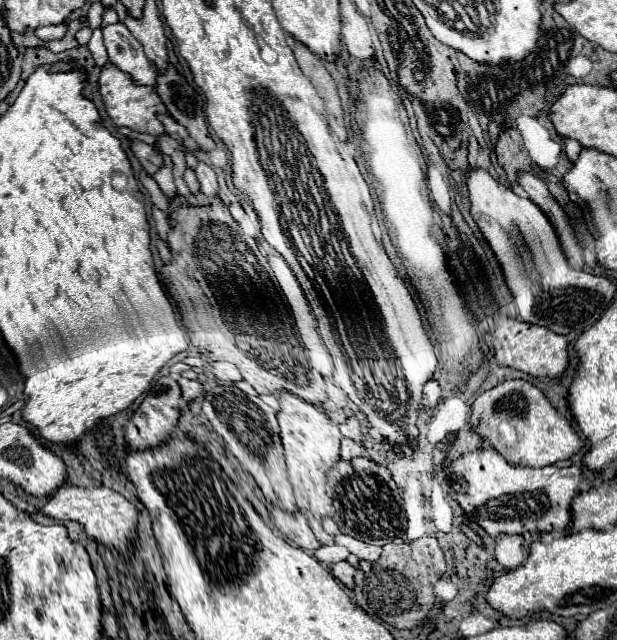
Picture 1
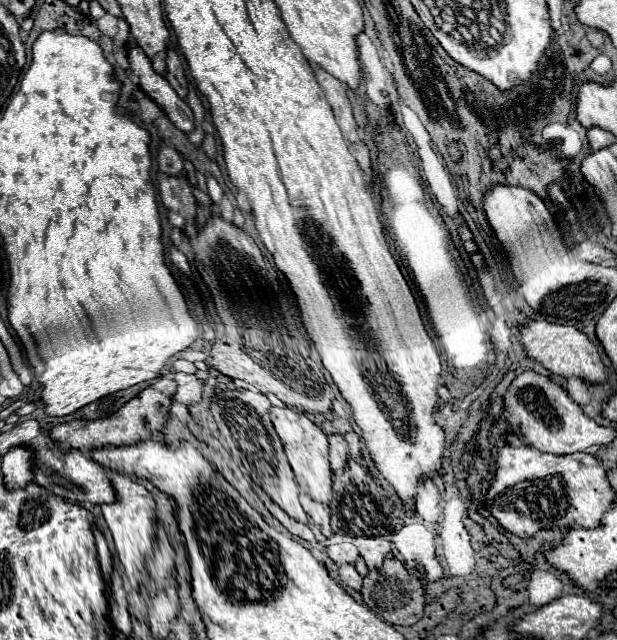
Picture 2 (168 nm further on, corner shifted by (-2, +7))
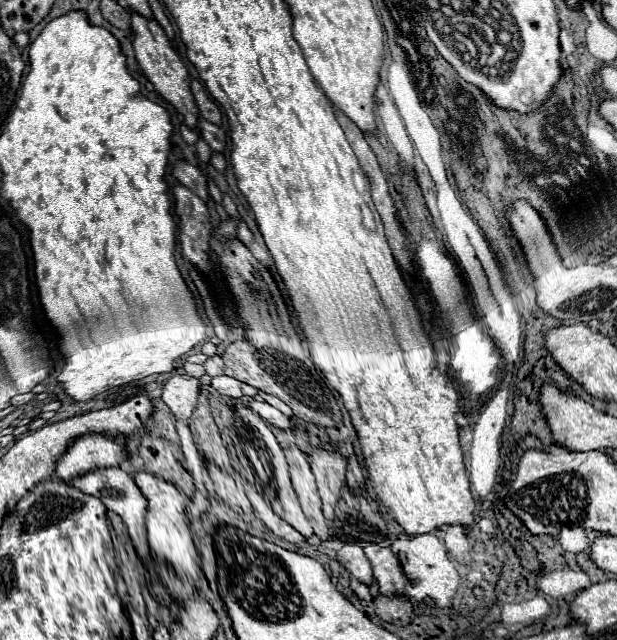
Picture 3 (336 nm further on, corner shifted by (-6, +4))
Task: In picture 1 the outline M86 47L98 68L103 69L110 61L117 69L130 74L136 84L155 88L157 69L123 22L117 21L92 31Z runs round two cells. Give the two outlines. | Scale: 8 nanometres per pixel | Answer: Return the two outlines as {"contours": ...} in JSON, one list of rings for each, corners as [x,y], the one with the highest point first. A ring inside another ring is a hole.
{"contours":[[[[117,21],[102,27],[102,40],[108,61],[117,66],[117,69],[130,74],[136,84],[155,88],[157,69],[146,58],[141,44],[123,22]]],[[[102,29],[92,31],[91,38],[86,47],[91,53],[96,66],[103,69],[103,66],[108,64],[108,55],[102,40]]]]}

